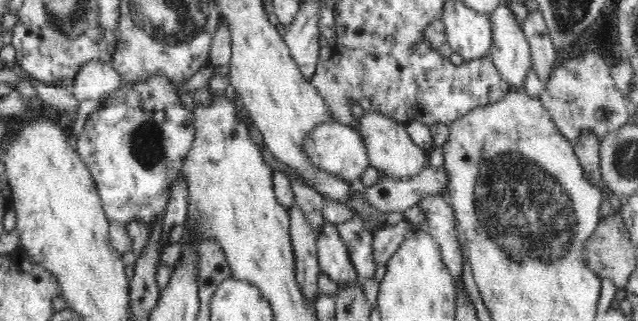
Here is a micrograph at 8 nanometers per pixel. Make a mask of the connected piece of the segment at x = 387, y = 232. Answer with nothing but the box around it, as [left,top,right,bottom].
[373,221,419,265]

